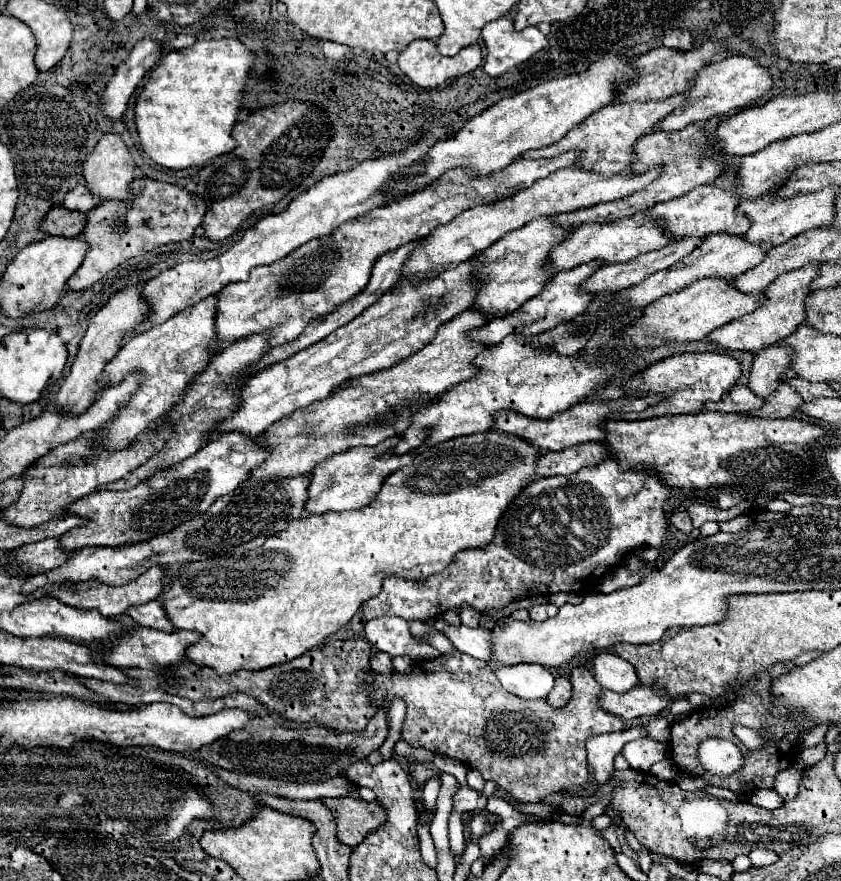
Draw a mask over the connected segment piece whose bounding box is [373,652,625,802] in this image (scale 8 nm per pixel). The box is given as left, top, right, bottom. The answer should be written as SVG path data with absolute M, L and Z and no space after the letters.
M455 652L455 656L413 662L409 676L401 676L397 672L393 678L383 678L379 674L373 676L373 700L379 708L383 706L383 698L393 700L395 696L401 696L407 702L407 718L401 732L403 740L413 746L429 748L435 754L457 758L465 766L469 764L469 768L479 770L485 780L495 780L503 790L509 790L521 802L541 802L553 792L585 786L589 782L585 740L589 736L625 730L625 720L621 716L615 716L599 706L603 688L595 680L595 674L585 666L571 670L573 694L571 700L561 708L549 706L547 700L523 700L505 692L483 660L475 660L473 656L461 652Z

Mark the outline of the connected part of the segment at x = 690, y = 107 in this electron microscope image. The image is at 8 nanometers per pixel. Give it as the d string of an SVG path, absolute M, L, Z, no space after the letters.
M749 56L723 58L723 60L703 68L703 72L699 72L699 80L695 82L695 88L691 88L687 92L689 94L687 104L683 104L675 112L671 112L665 120L659 122L657 128L679 130L679 128L685 128L687 124L693 124L693 122L703 122L713 116L729 114L729 110L745 108L745 106L753 104L757 98L767 94L771 88L773 88L771 70L761 66L755 58L749 58Z

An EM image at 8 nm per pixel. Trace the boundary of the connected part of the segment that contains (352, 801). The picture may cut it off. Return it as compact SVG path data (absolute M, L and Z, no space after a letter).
M357 796L347 798L321 798L321 802L331 810L337 824L339 842L355 848L363 842L367 832L373 832L379 822L383 822L385 812L379 802L365 802Z

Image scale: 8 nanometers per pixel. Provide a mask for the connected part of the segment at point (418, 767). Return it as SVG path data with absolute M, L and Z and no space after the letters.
M413 764L413 766L409 766L409 772L411 772L413 782L415 782L415 784L419 784L419 786L423 786L431 776L437 776L437 772L433 772L433 770L425 768L423 764Z

